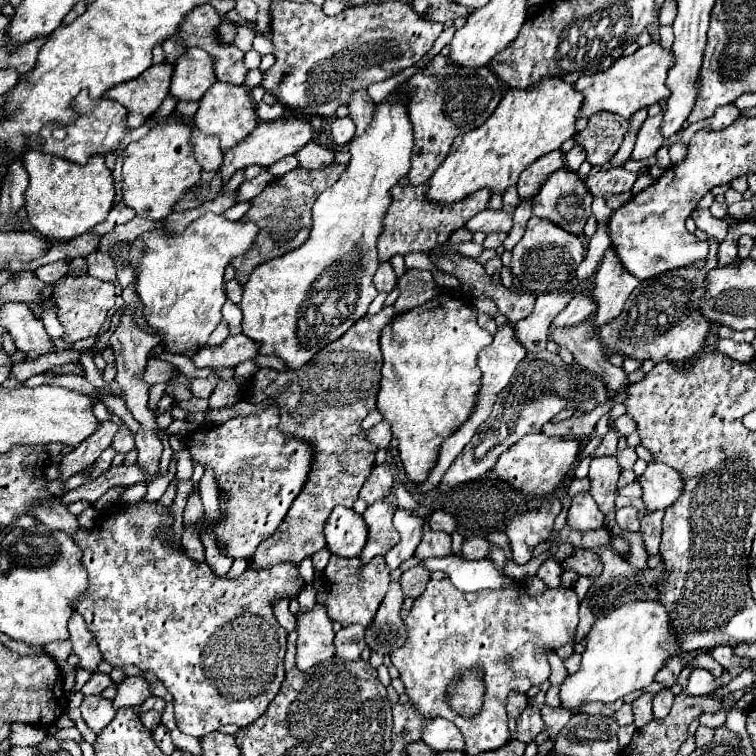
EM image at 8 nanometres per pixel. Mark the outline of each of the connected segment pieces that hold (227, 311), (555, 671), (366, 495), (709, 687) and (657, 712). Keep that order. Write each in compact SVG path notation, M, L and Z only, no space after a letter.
M227 300L225 306L223 306L223 318L229 322L231 334L241 332L241 308L237 304L233 304L231 300Z
M547 652L547 662L549 662L549 666L551 666L551 676L549 676L549 682L553 684L553 686L561 686L563 682L565 682L565 678L567 678L567 670L565 670L565 664L563 664L563 660L555 654L555 652Z
M375 466L371 476L367 478L367 482L363 484L359 498L363 498L367 502L367 506L371 506L373 502L387 498L387 494L391 492L391 486L393 486L393 476L391 476L389 468L387 466Z
M695 668L689 676L689 684L685 688L685 694L691 696L703 696L703 694L711 694L715 690L723 688L723 682L717 680L709 670L703 668Z
M663 688L661 692L657 692L653 696L653 716L655 718L665 718L669 714L671 706L673 706L673 692L671 690Z

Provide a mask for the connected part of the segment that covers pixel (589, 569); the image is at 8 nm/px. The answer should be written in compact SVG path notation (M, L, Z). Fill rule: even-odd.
M577 550L575 556L569 556L563 562L563 568L573 568L579 576L591 576L593 582L599 578L603 566L599 564L599 556L587 550Z

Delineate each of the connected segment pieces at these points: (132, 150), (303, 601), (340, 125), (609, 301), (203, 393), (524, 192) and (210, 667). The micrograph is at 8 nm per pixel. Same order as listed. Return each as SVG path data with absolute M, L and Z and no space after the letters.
M175 114L155 120L149 118L151 130L137 142L125 148L123 162L123 202L133 208L137 216L149 220L165 220L181 194L199 180L201 166L193 156L191 124L179 120Z
M307 584L303 590L301 590L301 594L297 596L297 600L299 600L299 612L297 612L297 618L301 616L301 614L305 614L307 610L311 610L313 606L315 606L315 588L311 586L311 584Z
M335 118L331 124L331 138L337 146L345 146L355 136L355 124L351 118Z
M611 246L595 272L595 288L591 292L597 302L597 324L603 326L617 318L623 310L627 296L637 286L639 280L631 278L625 266L621 266L621 260Z
M211 376L211 378L197 378L191 382L191 392L195 398L209 398L213 388L217 384L217 378Z
M555 150L555 154L545 154L543 158L539 158L539 162L535 162L535 166L531 166L531 170L523 170L519 182L517 182L517 190L521 198L533 198L541 184L559 168L563 168L563 152Z
M139 500L137 504L127 504L127 506L117 506L113 510L113 514L107 514L103 518L99 518L99 522L95 524L95 528L91 530L77 530L73 540L75 544L83 550L83 566L89 574L89 586L83 592L83 598L75 598L75 610L85 618L89 630L97 636L99 642L99 650L103 654L103 658L111 664L111 666L123 666L123 664L133 664L143 672L153 672L163 686L173 694L175 698L175 720L177 720L177 728L183 734L201 738L205 734L211 734L215 730L219 730L225 724L237 724L237 726L249 726L253 720L257 720L267 706L271 704L271 698L275 698L275 694L279 692L283 678L285 678L285 668L283 668L283 658L285 658L285 650L287 650L287 632L285 628L279 626L279 622L275 620L273 614L273 602L275 598L293 598L299 594L299 590L305 586L303 578L297 572L297 566L291 562L283 562L283 564L275 564L267 570L245 570L237 580L229 580L227 576L217 576L205 562L195 562L193 558L173 550L173 548L183 548L179 542L175 542L173 538L173 516L171 516L171 508L161 506L157 502L145 502Z

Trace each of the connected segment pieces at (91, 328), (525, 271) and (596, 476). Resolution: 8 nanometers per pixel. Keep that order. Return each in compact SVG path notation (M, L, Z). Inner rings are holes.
M65 274L55 286L53 286L53 302L57 306L57 318L65 328L63 342L73 344L77 340L97 336L99 328L103 326L109 310L115 304L115 286L111 282L103 282L99 278L93 278L89 274L85 276L69 276Z
M533 216L525 228L525 236L519 240L519 244L513 248L513 260L511 270L521 280L523 288L543 294L543 292L555 292L565 290L567 284L575 276L575 268L581 264L581 250L585 258L585 246L581 248L581 238L559 228L551 220Z
M601 456L591 462L589 494L593 496L593 500L597 502L597 506L603 514L607 514L615 508L615 490L617 490L619 472L621 472L621 468L619 468L617 460L611 456Z

